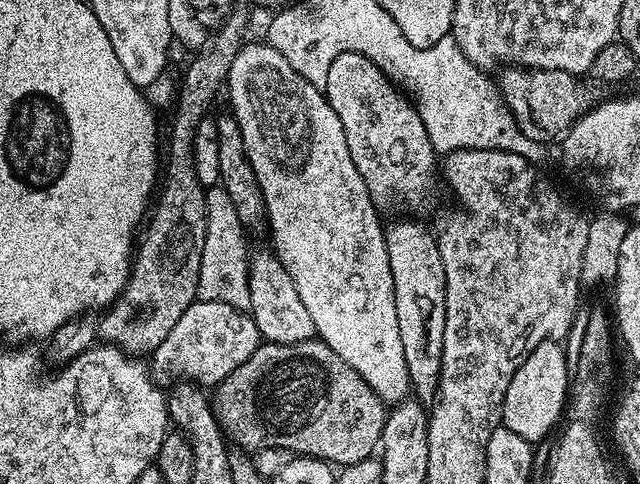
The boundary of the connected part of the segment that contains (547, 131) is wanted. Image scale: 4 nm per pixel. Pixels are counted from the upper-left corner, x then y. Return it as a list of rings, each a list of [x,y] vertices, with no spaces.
[[[508,66],[502,71],[501,79],[498,78],[497,81],[502,102],[516,119],[523,134],[539,144],[558,142],[581,116],[596,106],[597,98],[585,83],[587,81],[564,70]]]

